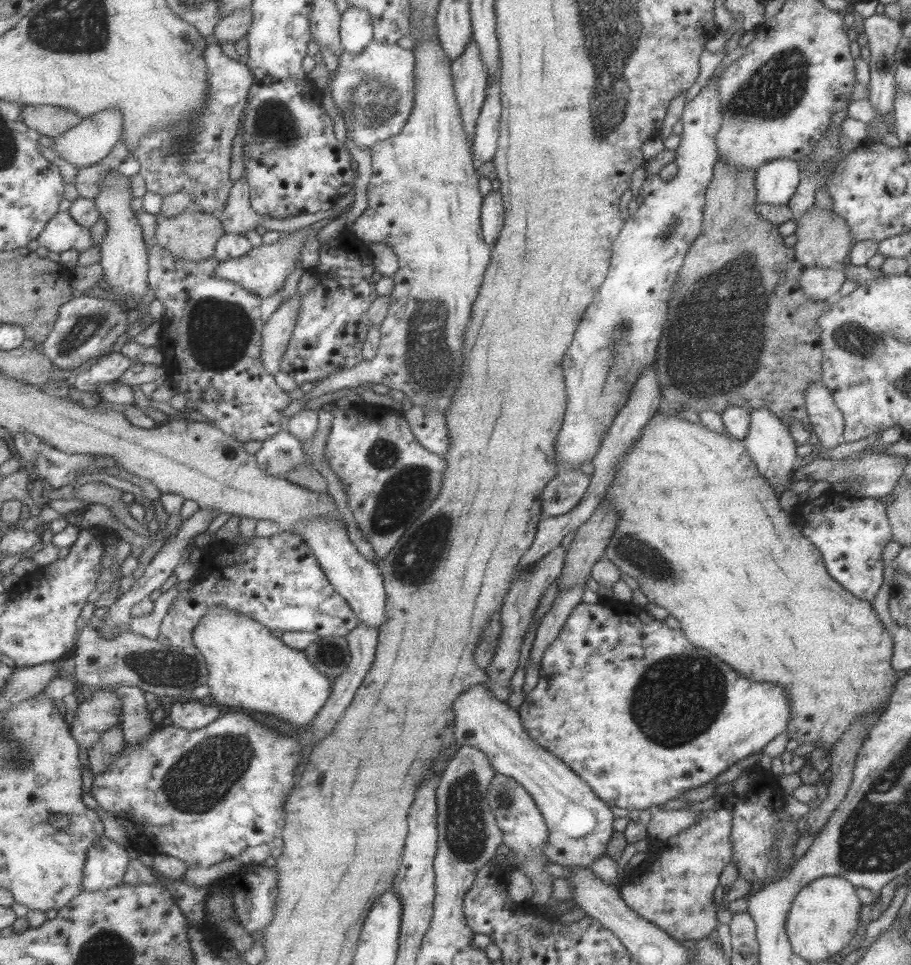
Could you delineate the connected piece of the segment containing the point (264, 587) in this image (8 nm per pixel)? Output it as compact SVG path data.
M282 531L275 536L254 537L248 542L241 541L240 533L232 541L231 564L227 560L219 560L219 574L215 576L213 570L205 570L205 578L201 582L194 582L190 589L184 589L179 593L175 602L171 605L167 616L163 619L159 640L168 647L188 647L194 645L194 632L203 616L218 606L224 606L241 614L246 614L271 630L283 631L313 631L326 636L347 636L357 628L361 622L358 614L351 608L347 599L339 594L339 591L331 584L319 559L314 551L307 545L305 539L291 531Z

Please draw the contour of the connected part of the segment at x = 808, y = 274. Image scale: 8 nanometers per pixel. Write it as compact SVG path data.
M803 267L799 276L799 289L813 301L832 300L837 296L845 275L838 267Z

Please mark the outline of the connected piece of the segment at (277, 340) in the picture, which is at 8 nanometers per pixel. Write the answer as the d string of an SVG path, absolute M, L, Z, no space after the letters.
M293 296L291 300L283 302L282 306L268 320L263 331L262 357L267 370L273 375L282 374L282 356L287 353L291 344L301 309L301 296Z

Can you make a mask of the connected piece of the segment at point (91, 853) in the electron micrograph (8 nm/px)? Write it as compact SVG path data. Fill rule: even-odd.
M105 835L95 839L88 850L83 890L97 892L119 886L124 881L131 861L127 846L124 847Z

